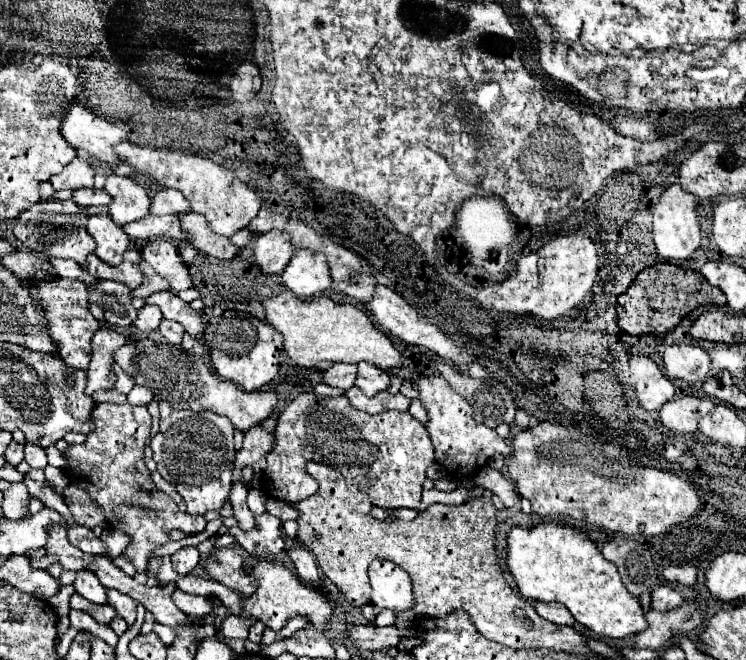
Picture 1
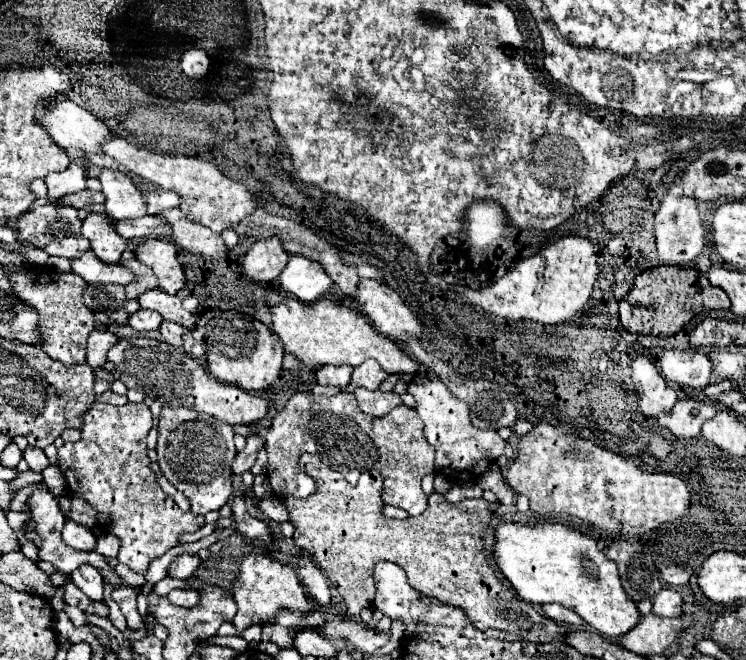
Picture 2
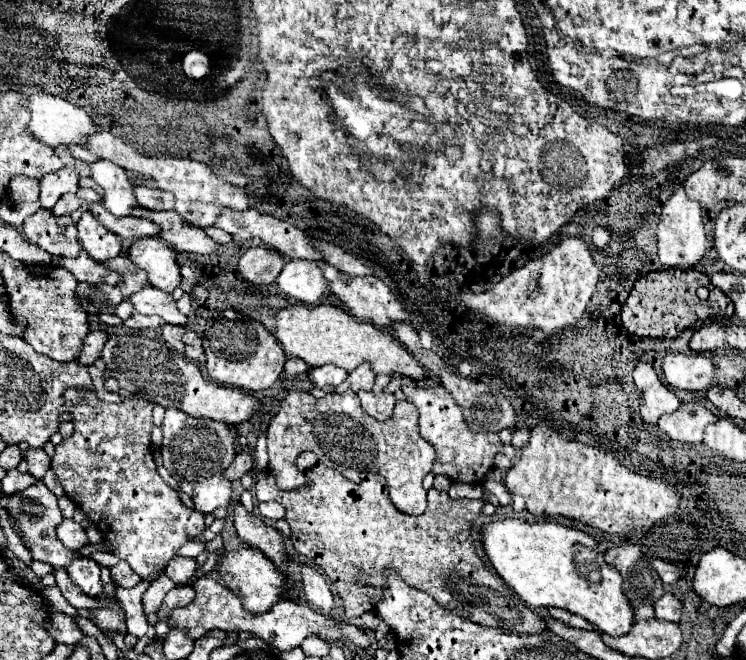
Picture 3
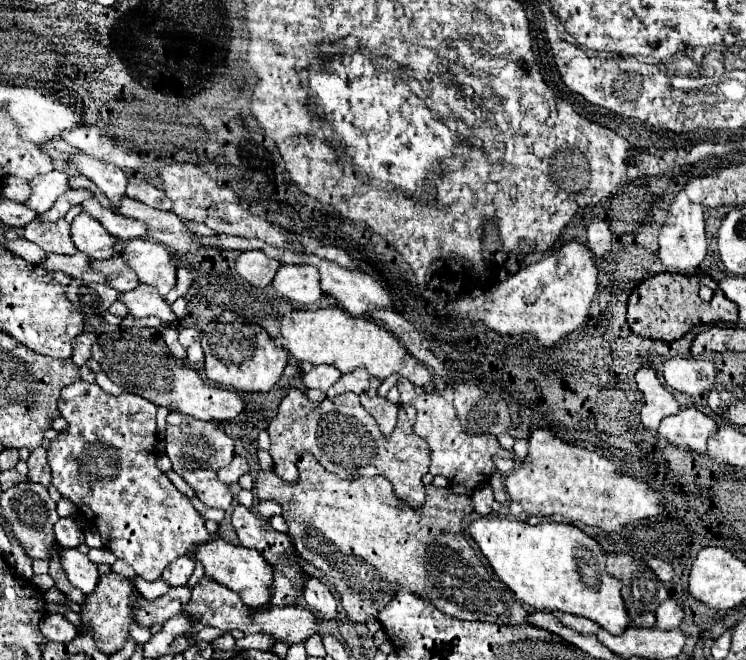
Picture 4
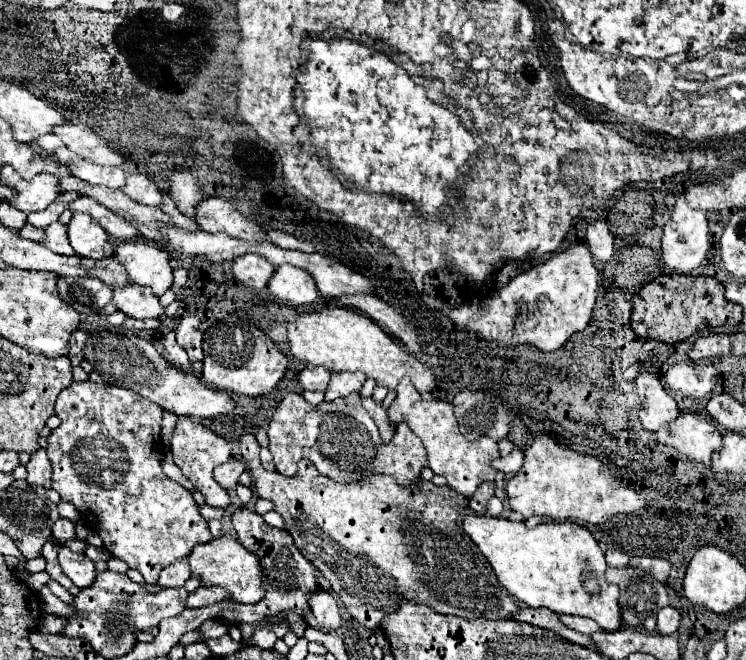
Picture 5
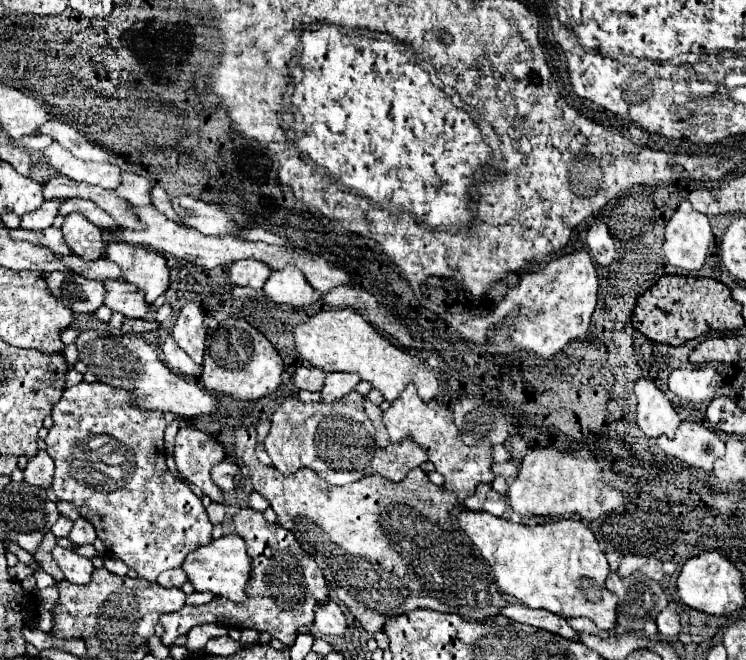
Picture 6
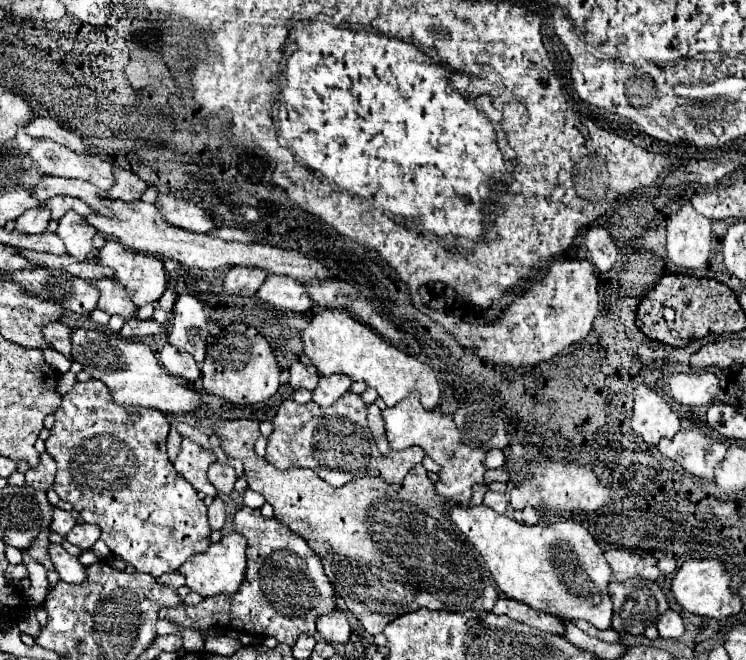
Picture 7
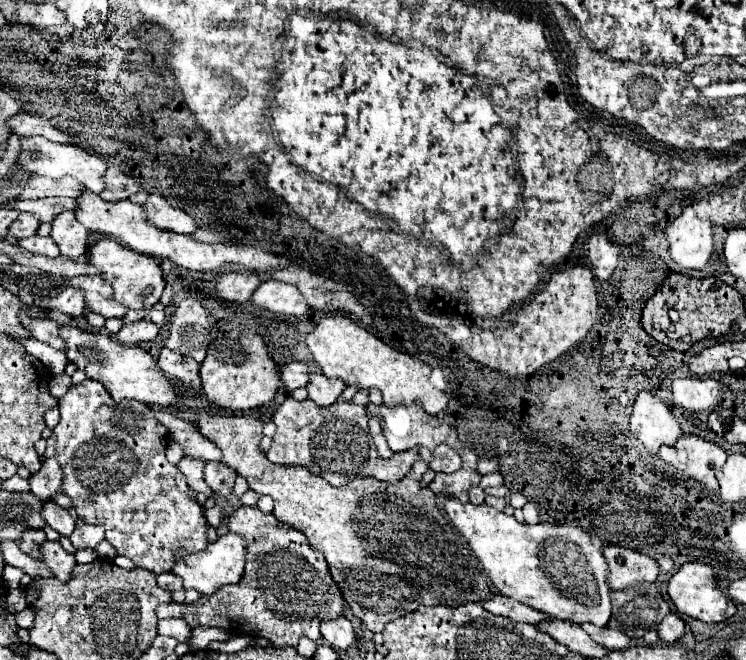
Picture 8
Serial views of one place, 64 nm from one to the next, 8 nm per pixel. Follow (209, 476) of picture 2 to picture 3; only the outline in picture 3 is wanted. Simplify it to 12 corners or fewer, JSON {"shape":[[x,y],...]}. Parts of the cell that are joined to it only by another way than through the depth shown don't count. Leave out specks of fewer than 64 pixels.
{"shape":[[166,408],[162,464],[210,514],[228,506],[232,428]]}

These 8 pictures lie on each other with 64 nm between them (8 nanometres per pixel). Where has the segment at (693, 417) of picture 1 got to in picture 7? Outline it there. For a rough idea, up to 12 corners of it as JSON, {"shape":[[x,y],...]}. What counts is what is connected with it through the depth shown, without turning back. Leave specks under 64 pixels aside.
{"shape":[[700,430],[662,438],[658,450],[694,476],[714,480],[724,444]]}

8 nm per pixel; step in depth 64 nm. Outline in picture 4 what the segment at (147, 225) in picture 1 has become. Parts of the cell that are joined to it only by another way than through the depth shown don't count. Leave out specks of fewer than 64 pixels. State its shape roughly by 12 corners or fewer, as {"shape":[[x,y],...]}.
{"shape":[[96,198],[82,204],[112,236],[134,240],[146,224],[104,208]]}

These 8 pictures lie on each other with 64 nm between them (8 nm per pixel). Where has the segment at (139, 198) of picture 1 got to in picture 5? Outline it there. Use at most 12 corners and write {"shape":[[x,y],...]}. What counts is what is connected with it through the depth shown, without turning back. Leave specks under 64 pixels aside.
{"shape":[[62,152],[62,166],[90,184],[124,188],[121,167],[100,166]]}

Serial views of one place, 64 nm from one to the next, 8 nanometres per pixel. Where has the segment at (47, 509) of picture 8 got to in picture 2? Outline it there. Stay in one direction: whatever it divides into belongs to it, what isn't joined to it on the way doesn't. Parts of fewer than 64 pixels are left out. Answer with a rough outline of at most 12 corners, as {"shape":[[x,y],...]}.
{"shape":[[66,520],[62,538],[76,550],[96,548],[88,528]]}

